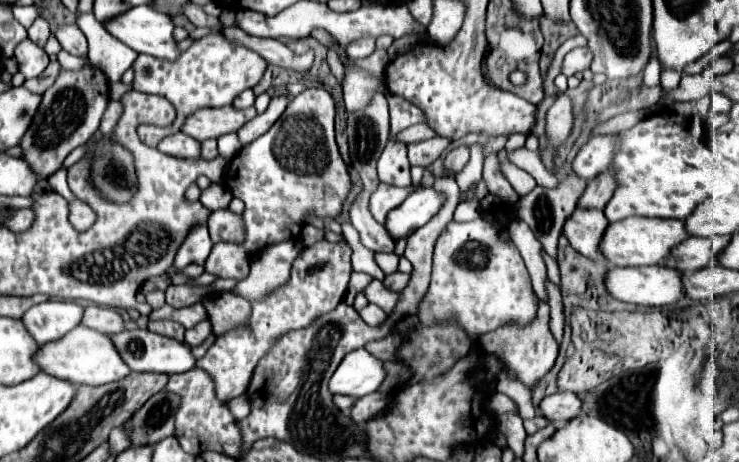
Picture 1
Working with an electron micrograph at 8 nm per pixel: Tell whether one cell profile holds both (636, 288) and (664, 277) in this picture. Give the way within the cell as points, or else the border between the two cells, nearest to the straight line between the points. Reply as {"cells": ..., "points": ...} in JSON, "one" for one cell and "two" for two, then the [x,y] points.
{"cells":"one","points":[[639,292]]}

